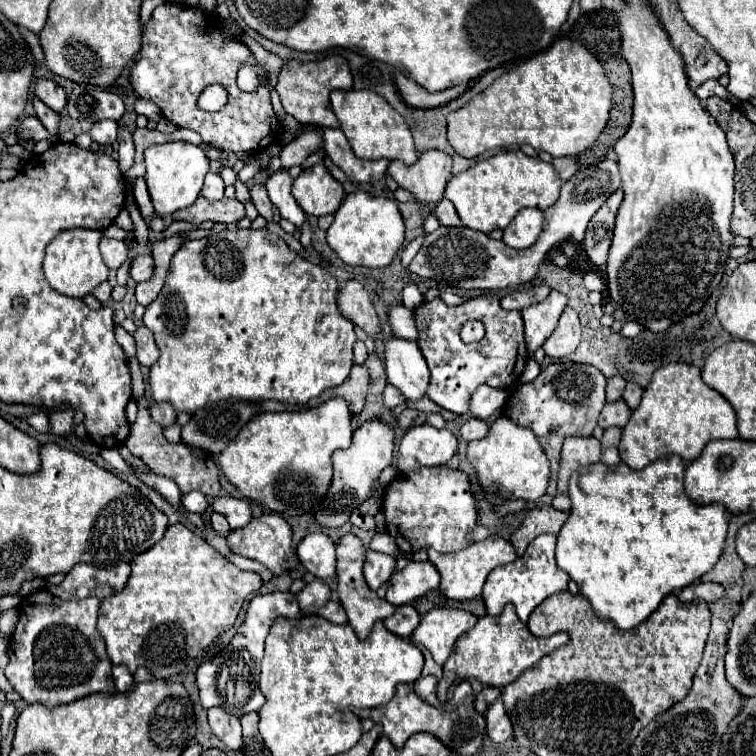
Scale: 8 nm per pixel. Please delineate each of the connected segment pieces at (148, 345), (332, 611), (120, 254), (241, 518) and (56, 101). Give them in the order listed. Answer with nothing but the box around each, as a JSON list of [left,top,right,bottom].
[[135,326,159,368],[317,602,347,624],[99,238,127,270],[211,498,251,528],[35,78,67,112]]

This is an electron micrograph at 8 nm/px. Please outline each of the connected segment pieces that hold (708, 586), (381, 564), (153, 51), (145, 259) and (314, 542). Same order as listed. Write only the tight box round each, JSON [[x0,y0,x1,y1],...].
[[677,582,725,604],[363,550,395,590],[131,2,281,152],[131,256,153,282],[297,532,335,580]]

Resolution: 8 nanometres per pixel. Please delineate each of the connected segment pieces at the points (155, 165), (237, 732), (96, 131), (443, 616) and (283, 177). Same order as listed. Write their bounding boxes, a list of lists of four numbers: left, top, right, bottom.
[[145,142,209,216],[209,708,241,750],[91,120,119,146],[413,608,477,666],[265,170,305,228]]

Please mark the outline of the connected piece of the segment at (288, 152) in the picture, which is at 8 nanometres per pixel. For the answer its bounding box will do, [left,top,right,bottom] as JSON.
[281,132,323,168]

